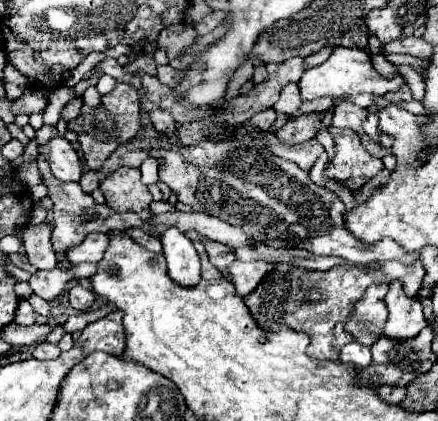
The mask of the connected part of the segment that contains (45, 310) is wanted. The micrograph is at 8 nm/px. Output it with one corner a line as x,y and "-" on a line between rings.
32,294
27,301
31,304
35,312
42,316
50,316
51,313
51,306
48,301
38,297
35,294

